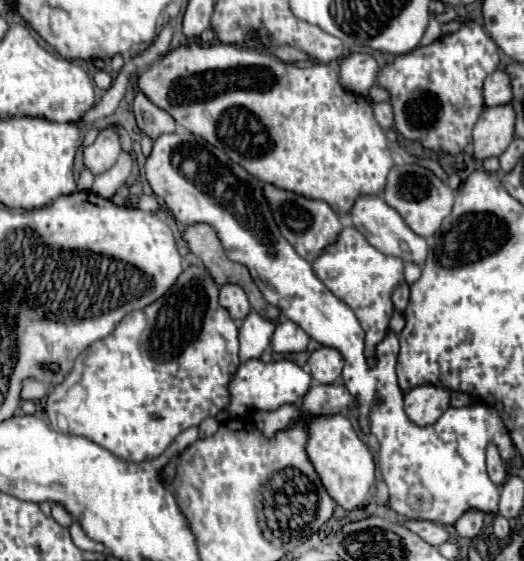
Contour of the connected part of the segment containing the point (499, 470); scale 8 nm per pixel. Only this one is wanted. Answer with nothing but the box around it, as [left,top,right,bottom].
[486,444,506,486]

